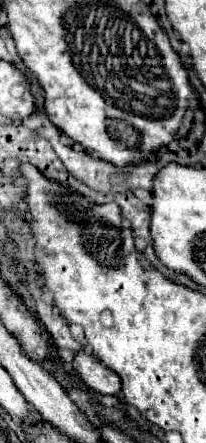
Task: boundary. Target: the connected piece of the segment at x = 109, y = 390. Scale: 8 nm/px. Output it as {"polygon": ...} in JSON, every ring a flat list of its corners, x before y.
{"polygon":[[87,350,75,354,73,370,81,378,81,382,97,394,117,396,121,392,119,376,113,370,109,370,105,364,101,364,101,360,89,354]]}

